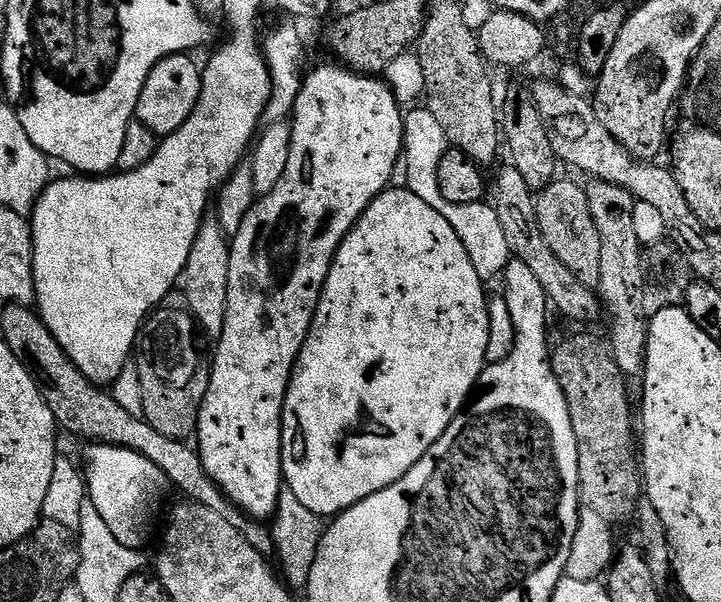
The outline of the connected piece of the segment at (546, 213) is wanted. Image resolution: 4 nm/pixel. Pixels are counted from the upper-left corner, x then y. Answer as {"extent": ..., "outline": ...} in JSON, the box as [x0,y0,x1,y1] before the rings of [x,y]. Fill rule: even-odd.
{"extent":[535,178,602,289],"outline":[[[557,178],[538,193],[535,201],[536,217],[542,238],[546,238],[546,246],[550,246],[558,262],[562,262],[562,266],[566,266],[566,270],[570,270],[578,282],[595,289],[602,278],[602,241],[598,238],[598,226],[594,226],[594,218],[590,214],[587,191],[572,180]]]}

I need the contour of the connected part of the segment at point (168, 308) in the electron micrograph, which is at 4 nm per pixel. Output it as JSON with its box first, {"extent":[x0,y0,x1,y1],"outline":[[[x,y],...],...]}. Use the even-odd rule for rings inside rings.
{"extent":[134,290,210,441],"outline":[[[179,290],[169,292],[167,298],[149,312],[147,320],[140,328],[134,349],[134,367],[138,370],[138,378],[142,382],[142,418],[150,426],[154,426],[158,434],[166,434],[166,438],[187,441],[196,431],[202,402],[206,398],[210,364],[207,359],[204,361],[204,356],[196,345],[196,336],[198,337],[198,325],[188,309],[183,292]]]}

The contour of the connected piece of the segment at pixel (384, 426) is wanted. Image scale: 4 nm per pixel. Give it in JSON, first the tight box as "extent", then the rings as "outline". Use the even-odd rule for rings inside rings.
{"extent":[282,187,490,518],"outline":[[[387,187],[383,192],[377,194],[374,202],[370,202],[370,206],[366,206],[366,210],[360,215],[356,225],[346,234],[346,238],[340,244],[340,249],[336,251],[336,261],[332,263],[332,269],[324,283],[324,289],[320,295],[320,301],[308,331],[308,337],[298,354],[296,366],[292,369],[292,377],[288,380],[288,393],[284,399],[284,413],[282,414],[282,470],[284,471],[284,484],[290,490],[294,490],[298,502],[302,502],[302,506],[306,506],[306,510],[310,510],[315,516],[321,518],[335,518],[341,512],[346,511],[347,508],[353,508],[358,502],[362,502],[366,498],[370,498],[374,494],[394,486],[394,482],[398,482],[404,477],[425,456],[430,450],[430,446],[434,446],[434,442],[438,442],[438,438],[442,438],[442,434],[458,413],[464,411],[474,389],[479,385],[480,376],[484,373],[486,367],[486,342],[490,339],[490,318],[488,317],[489,297],[484,296],[484,288],[486,288],[485,281],[478,278],[478,270],[474,270],[473,264],[470,263],[470,254],[466,254],[466,246],[462,246],[462,238],[458,238],[458,234],[454,234],[454,226],[450,226],[450,222],[446,222],[446,218],[442,218],[442,214],[438,214],[438,210],[434,210],[434,206],[430,206],[427,202],[422,202],[422,198],[418,198],[418,194],[411,192],[408,187]]]}

